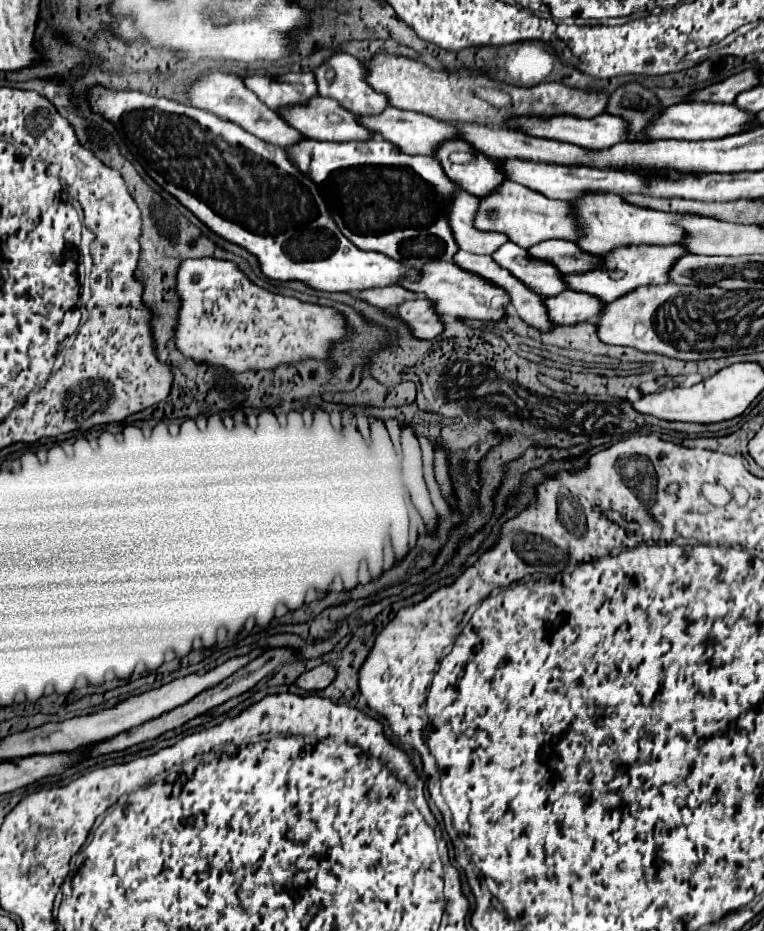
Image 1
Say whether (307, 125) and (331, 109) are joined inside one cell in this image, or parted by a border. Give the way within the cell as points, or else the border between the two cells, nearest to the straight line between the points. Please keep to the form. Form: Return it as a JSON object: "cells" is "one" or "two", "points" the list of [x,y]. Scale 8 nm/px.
{"cells":"one","points":[[308,123]]}

